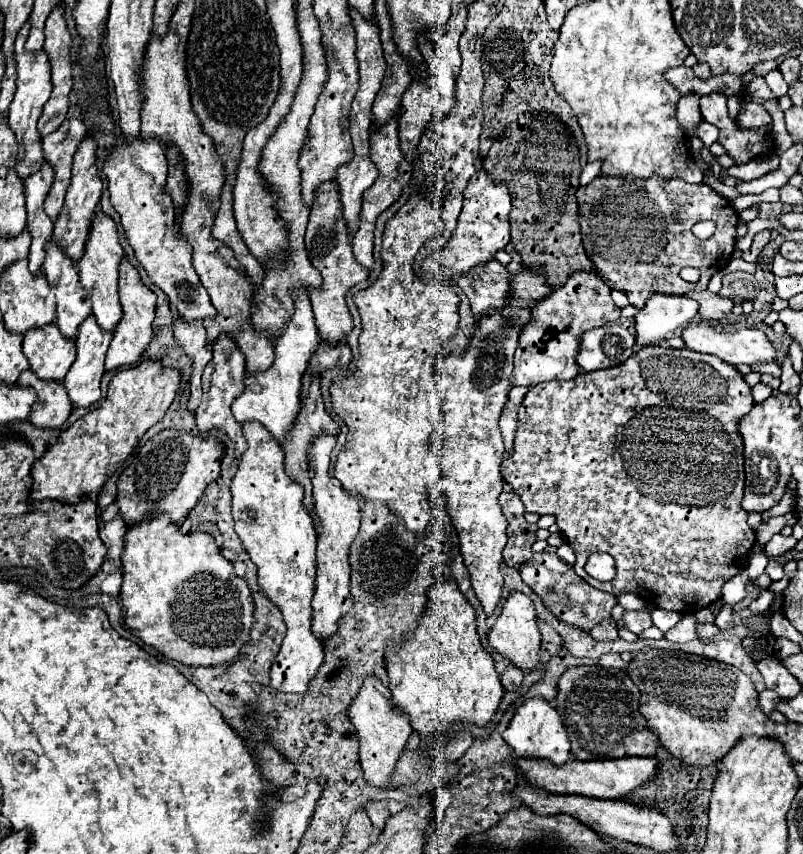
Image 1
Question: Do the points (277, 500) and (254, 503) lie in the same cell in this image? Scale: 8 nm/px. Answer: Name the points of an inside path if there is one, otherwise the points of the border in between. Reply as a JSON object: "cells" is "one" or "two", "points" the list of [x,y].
{"cells":"one","points":[[257,505]]}

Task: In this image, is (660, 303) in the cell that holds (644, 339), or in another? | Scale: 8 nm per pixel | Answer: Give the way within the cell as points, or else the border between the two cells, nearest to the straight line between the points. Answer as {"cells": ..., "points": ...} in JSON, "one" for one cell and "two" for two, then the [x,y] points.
{"cells":"one","points":[[657,321]]}

